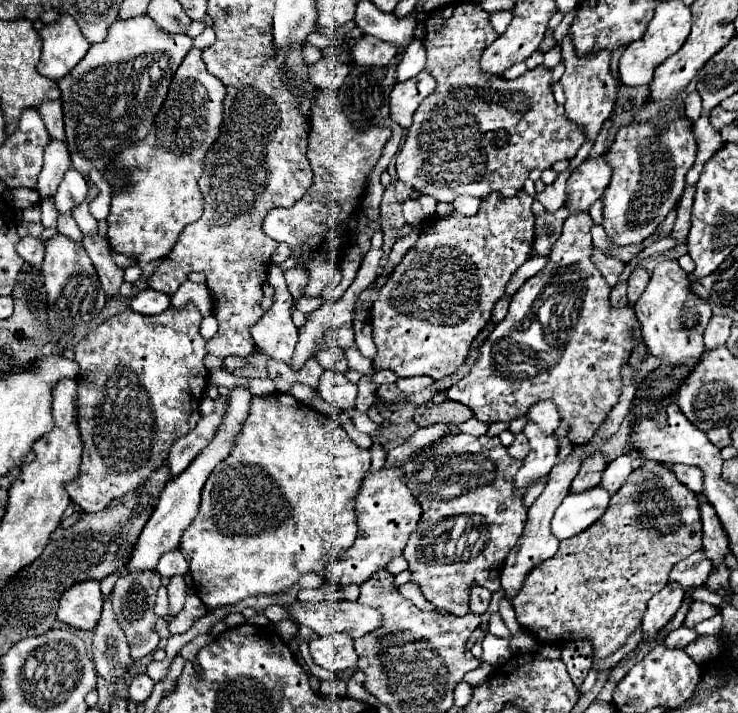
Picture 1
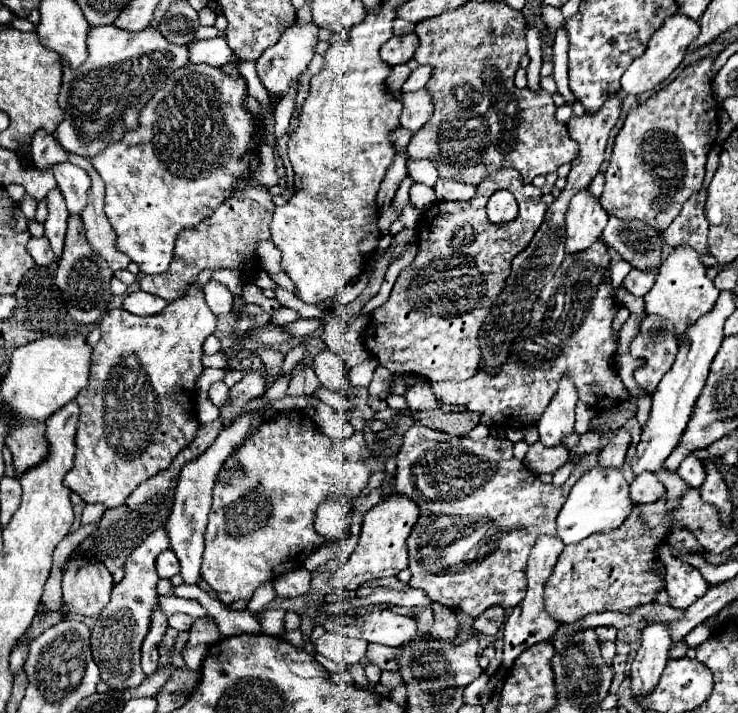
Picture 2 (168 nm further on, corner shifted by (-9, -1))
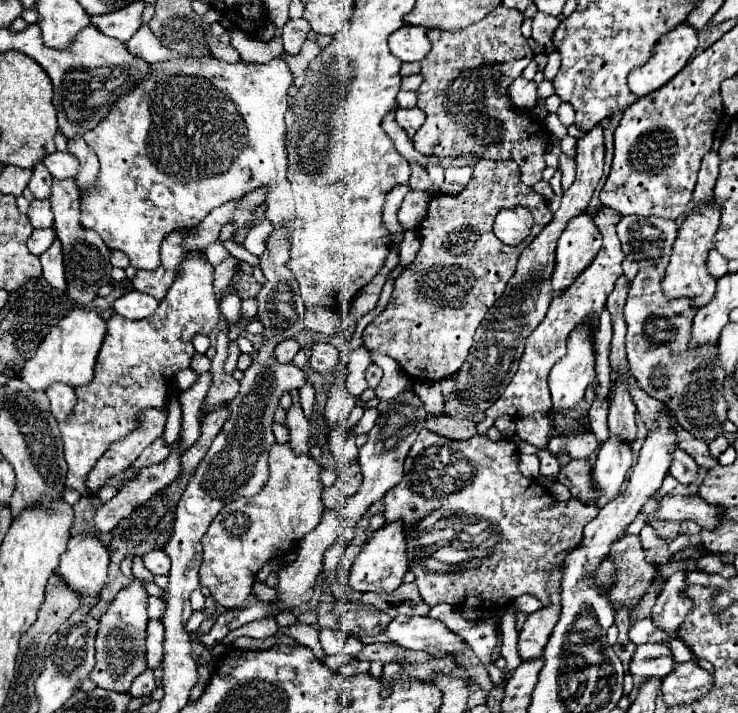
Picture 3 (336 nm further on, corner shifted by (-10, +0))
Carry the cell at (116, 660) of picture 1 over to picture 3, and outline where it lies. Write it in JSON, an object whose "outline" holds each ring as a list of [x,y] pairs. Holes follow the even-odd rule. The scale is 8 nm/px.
{"outline":[[[134,577],[128,587],[124,587],[108,611],[98,621],[96,635],[96,667],[90,673],[90,679],[104,689],[128,693],[136,675],[146,669],[146,627],[148,627],[148,593],[144,589],[144,581]]]}

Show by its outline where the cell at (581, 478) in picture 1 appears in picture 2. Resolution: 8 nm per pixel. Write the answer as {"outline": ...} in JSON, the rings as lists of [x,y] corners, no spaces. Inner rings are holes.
{"outline":[[[621,428],[621,430],[609,440],[609,444],[599,452],[599,464],[601,464],[603,468],[621,468],[629,444],[631,444],[631,434],[629,434],[625,428]]]}

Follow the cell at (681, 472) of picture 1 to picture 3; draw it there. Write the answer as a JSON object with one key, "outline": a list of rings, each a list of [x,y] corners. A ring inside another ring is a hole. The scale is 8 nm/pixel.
{"outline":[[[682,449],[674,451],[674,461],[670,465],[670,473],[684,485],[690,485],[698,479],[698,465],[696,461]]]}

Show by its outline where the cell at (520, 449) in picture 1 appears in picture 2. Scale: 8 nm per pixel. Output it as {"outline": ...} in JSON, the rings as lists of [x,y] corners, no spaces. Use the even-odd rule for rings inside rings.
{"outline":[[[535,442],[529,446],[529,452],[523,460],[523,464],[535,472],[535,474],[555,474],[563,464],[569,462],[569,450],[565,446],[557,446],[557,448],[549,448],[541,442]]]}

